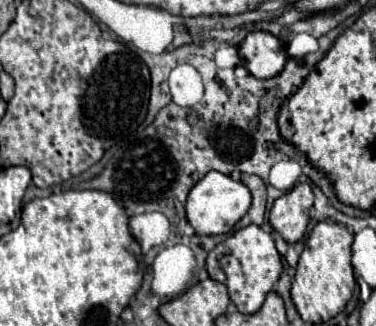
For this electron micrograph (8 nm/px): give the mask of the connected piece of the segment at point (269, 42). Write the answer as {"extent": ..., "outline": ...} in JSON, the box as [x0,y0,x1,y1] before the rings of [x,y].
{"extent":[239,31,287,79],"outline":[[[265,31],[249,33],[239,45],[241,67],[245,67],[257,79],[269,79],[281,73],[287,55],[285,45]]]}

